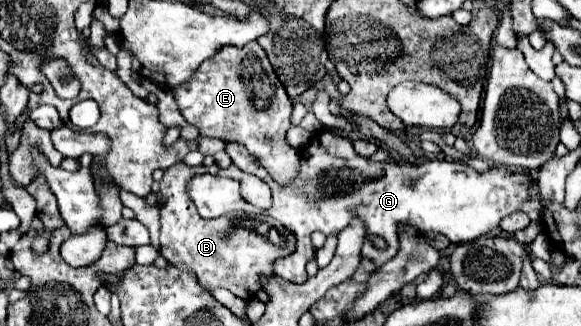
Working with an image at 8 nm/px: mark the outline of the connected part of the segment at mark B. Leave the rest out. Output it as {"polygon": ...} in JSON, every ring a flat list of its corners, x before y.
{"polygon":[[176,163,164,171,164,177,160,181,160,193,168,197,166,205,160,207,162,217,162,229,160,229,160,255,174,263,176,267,192,271,200,285,206,291,214,289,228,289,236,297,248,301,252,295,262,291,264,277,274,275,274,261,284,259,296,251,296,237,284,229,280,231,286,239,286,245,274,245,268,241,266,235,258,235,256,231,248,231,246,235,238,235,240,231,228,229,230,219,202,219,188,197,188,181,194,175,211,174,218,175,220,168,214,164,188,167,184,163]]}

